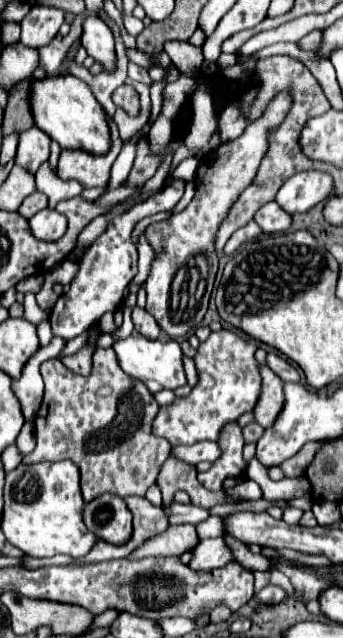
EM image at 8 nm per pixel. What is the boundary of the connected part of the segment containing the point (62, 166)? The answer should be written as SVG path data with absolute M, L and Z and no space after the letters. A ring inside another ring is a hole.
M117 131L111 133L111 147L105 155L93 155L77 149L63 149L57 163L57 173L61 179L77 179L85 187L103 187L109 181L109 171L113 161L121 151L121 137Z

